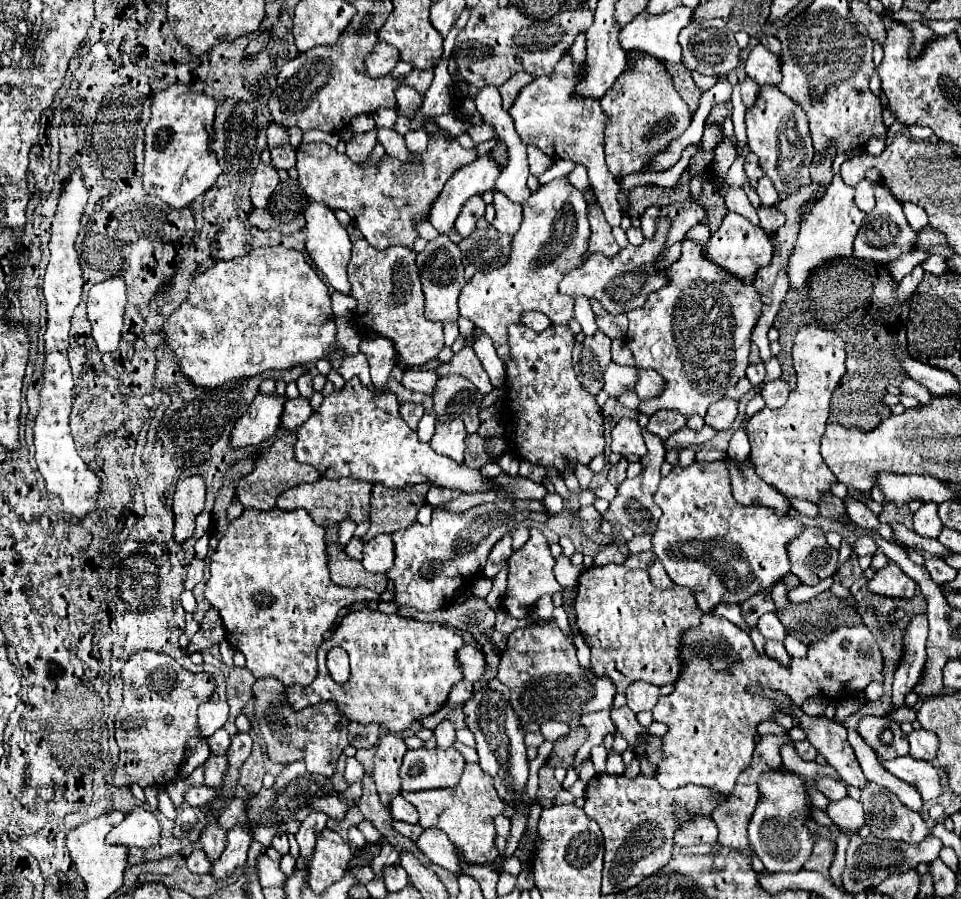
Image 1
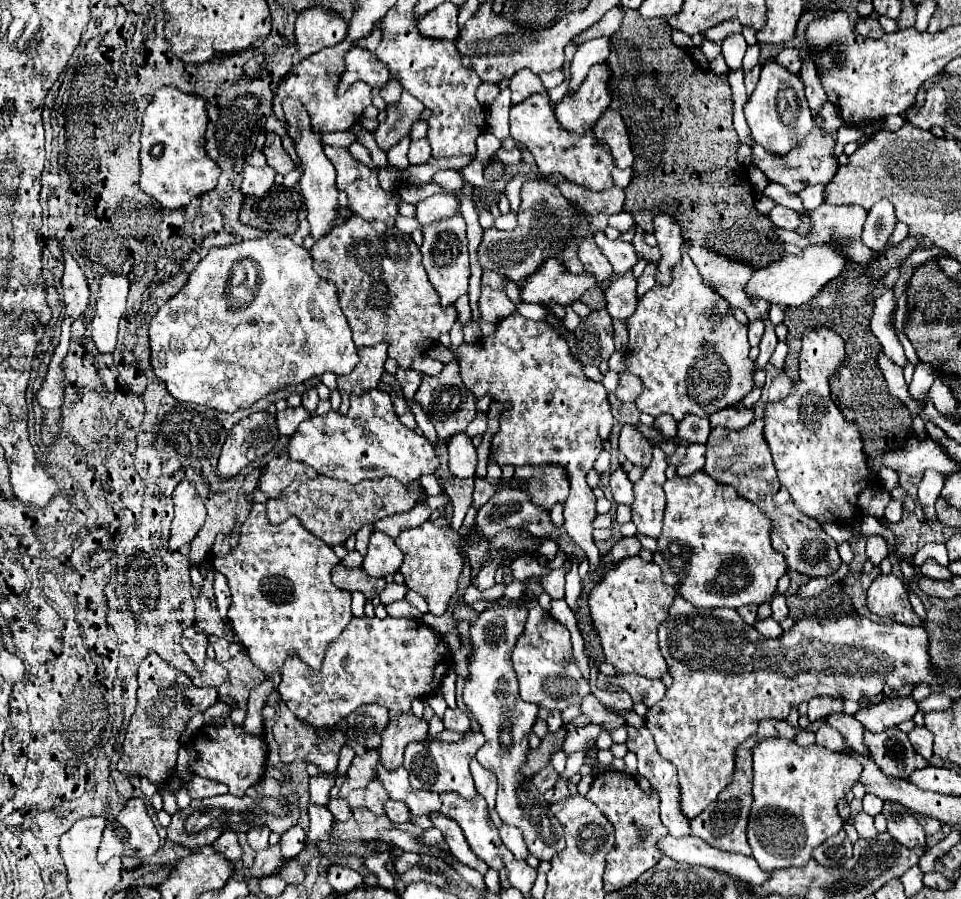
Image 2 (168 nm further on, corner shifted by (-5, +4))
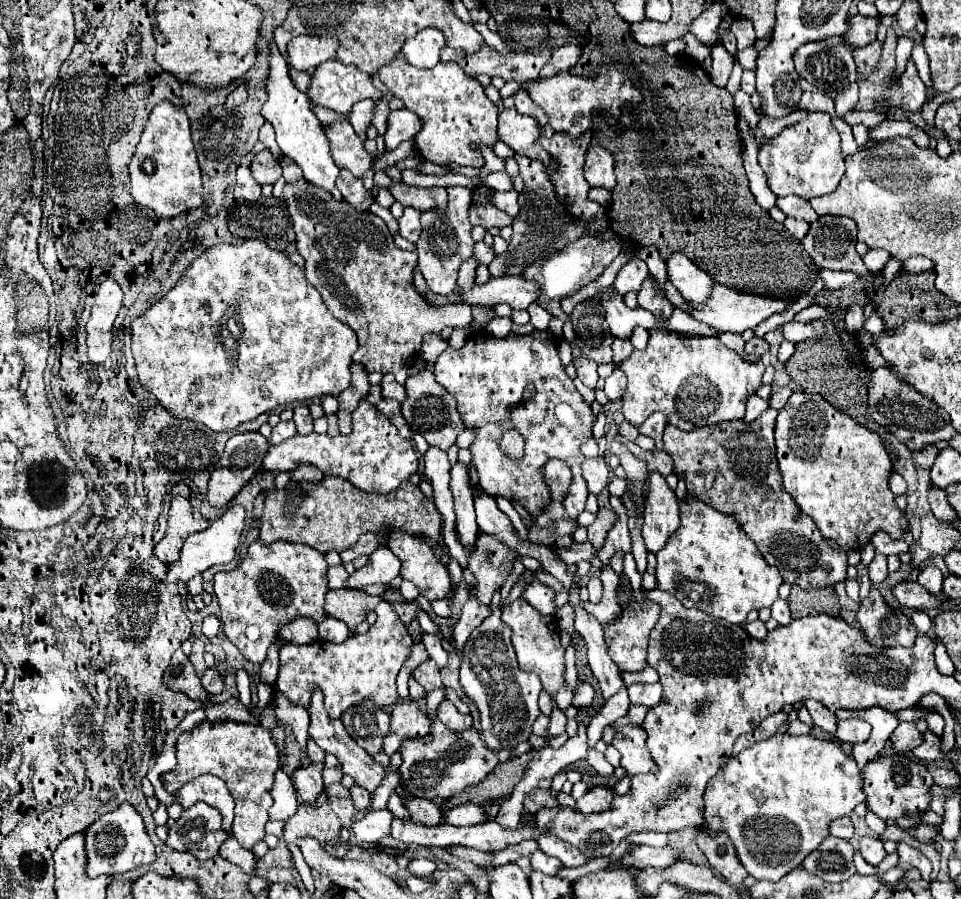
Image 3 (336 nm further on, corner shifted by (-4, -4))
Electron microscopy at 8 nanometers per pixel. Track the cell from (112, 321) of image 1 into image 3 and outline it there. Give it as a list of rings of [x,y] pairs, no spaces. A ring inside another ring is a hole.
[[[113,279],[99,285],[91,317],[87,321],[87,355],[93,363],[105,363],[111,355],[111,329],[121,309],[123,291]]]

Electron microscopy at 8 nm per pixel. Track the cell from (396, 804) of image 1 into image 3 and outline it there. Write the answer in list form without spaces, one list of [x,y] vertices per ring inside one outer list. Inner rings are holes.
[[[385,807],[381,811],[373,811],[373,813],[365,815],[361,821],[353,823],[351,831],[355,833],[355,841],[359,845],[363,845],[363,843],[377,843],[383,837],[389,837],[391,821],[393,821],[393,815]]]

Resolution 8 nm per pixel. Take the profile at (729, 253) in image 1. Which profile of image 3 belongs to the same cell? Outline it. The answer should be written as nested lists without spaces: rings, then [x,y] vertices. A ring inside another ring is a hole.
[[[673,253],[665,263],[667,279],[683,295],[683,299],[699,303],[705,295],[709,295],[713,279],[705,271],[699,271],[699,267],[683,253]]]

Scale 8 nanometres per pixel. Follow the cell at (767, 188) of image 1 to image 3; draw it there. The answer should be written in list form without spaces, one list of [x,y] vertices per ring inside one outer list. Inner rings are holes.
[[[795,195],[779,197],[779,199],[777,199],[777,207],[779,207],[787,217],[793,217],[793,219],[803,219],[803,221],[807,221],[807,223],[813,223],[813,221],[819,219],[819,215],[813,211],[813,207],[809,205],[809,201],[797,199]]]

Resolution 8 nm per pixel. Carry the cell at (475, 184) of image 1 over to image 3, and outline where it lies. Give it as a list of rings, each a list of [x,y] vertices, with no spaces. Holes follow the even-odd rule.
[[[405,207],[405,211],[403,211],[403,215],[399,217],[399,235],[403,237],[403,239],[407,239],[409,243],[417,243],[417,239],[419,239],[419,235],[421,235],[421,225],[419,225],[419,211],[417,209],[413,209],[413,207]]]

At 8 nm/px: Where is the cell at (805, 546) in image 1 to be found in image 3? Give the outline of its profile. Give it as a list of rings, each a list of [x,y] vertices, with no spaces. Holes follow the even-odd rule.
[[[769,407],[751,423],[733,419],[693,431],[681,431],[667,423],[663,449],[673,459],[673,473],[685,479],[689,495],[733,517],[747,537],[755,541],[763,559],[781,573],[785,583],[805,591],[833,587],[847,579],[847,551],[825,539],[813,519],[783,489],[775,459],[775,417],[777,411]]]

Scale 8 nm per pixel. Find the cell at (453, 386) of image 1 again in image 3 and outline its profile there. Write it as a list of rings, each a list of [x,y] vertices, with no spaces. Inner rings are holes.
[[[427,369],[417,373],[417,375],[411,375],[407,379],[405,381],[405,391],[407,391],[407,397],[401,403],[401,413],[403,413],[405,421],[407,421],[407,425],[411,427],[411,431],[421,433],[431,447],[447,451],[455,443],[457,435],[465,429],[465,425],[461,423],[461,415],[457,411],[453,395],[449,395],[445,391],[445,387],[441,387],[433,379],[433,373],[427,371]]]

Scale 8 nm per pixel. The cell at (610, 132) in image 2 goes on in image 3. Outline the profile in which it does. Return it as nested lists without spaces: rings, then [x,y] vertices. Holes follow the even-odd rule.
[[[589,147],[585,155],[585,179],[589,187],[603,187],[613,191],[615,173],[613,173],[613,155],[603,147]]]

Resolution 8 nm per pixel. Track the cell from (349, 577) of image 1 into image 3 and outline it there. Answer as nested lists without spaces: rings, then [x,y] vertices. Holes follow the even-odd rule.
[[[337,589],[325,595],[323,611],[325,615],[347,623],[349,633],[353,633],[355,627],[365,621],[367,613],[373,611],[379,601],[381,597],[371,597],[359,589]]]

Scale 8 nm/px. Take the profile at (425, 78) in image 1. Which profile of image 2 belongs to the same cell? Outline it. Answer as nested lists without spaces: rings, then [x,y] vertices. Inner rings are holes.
[[[402,91],[400,101],[388,105],[386,121],[380,123],[374,131],[378,147],[382,151],[388,151],[392,145],[396,145],[408,133],[408,127],[412,127],[422,117],[424,109],[426,107],[420,99],[412,97],[408,91]]]

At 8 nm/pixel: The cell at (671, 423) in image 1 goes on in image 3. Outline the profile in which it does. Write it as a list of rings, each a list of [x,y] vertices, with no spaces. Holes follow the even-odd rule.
[[[653,413],[641,427],[639,427],[639,433],[641,435],[647,435],[655,441],[661,441],[661,431],[665,429],[667,425],[667,417],[663,413]]]

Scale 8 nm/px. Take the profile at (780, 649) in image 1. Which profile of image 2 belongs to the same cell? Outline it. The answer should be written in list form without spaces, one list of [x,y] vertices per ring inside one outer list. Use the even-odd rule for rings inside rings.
[[[764,619],[764,621],[758,621],[756,625],[754,625],[766,639],[778,639],[784,631],[782,631],[782,627],[778,625],[778,623],[774,623],[774,619]]]

